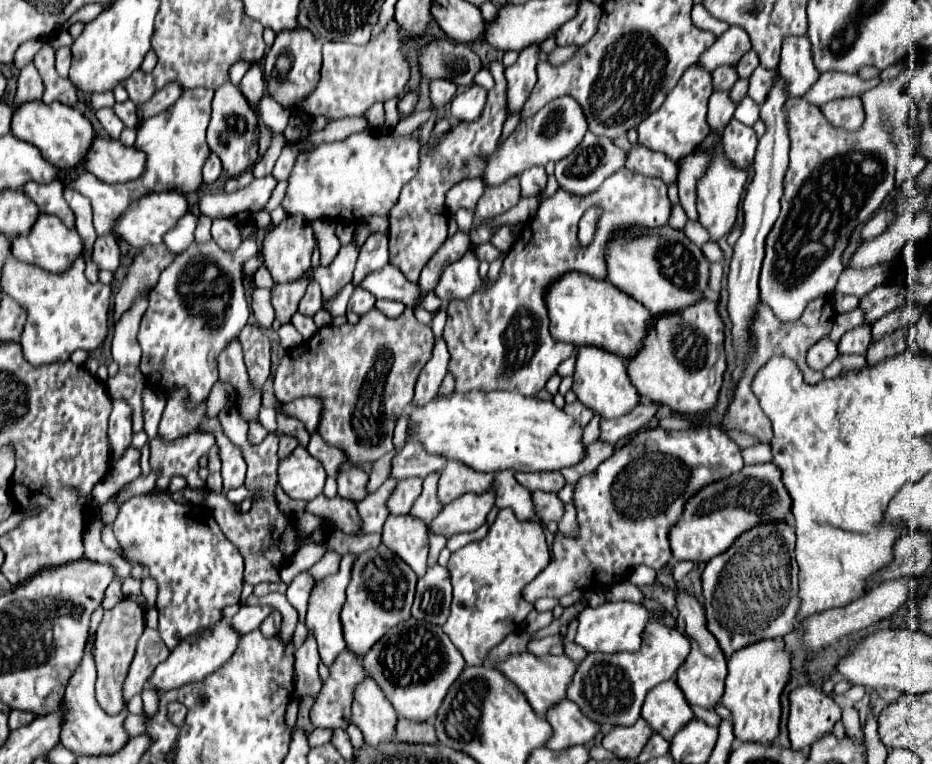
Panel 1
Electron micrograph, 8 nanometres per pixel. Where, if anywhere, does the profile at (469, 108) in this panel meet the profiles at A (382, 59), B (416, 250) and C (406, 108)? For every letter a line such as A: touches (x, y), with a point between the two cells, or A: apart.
A: apart
B: touches (479, 116)
C: apart

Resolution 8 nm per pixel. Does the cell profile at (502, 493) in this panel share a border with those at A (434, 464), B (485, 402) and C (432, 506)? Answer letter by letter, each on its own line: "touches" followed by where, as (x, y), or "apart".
A: apart
B: touches (505, 470)
C: apart

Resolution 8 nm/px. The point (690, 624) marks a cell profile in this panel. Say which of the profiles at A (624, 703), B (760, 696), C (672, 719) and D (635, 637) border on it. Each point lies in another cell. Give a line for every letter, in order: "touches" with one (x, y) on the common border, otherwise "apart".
A: touches (689, 650)
B: touches (725, 680)
C: touches (682, 693)
D: apart

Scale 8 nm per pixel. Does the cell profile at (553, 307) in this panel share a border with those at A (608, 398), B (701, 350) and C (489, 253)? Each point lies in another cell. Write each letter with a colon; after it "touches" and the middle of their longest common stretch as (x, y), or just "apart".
A: touches (602, 350)
B: touches (643, 340)
C: apart

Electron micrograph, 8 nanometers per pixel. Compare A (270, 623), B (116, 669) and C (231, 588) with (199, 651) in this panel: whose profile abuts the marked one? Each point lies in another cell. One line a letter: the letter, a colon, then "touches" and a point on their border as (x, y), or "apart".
A: apart
B: apart
C: touches (196, 634)

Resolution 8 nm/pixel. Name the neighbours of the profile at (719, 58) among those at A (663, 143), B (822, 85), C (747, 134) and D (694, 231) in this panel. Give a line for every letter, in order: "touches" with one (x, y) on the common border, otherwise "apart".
A: touches (703, 67)
B: apart
C: apart
D: apart

